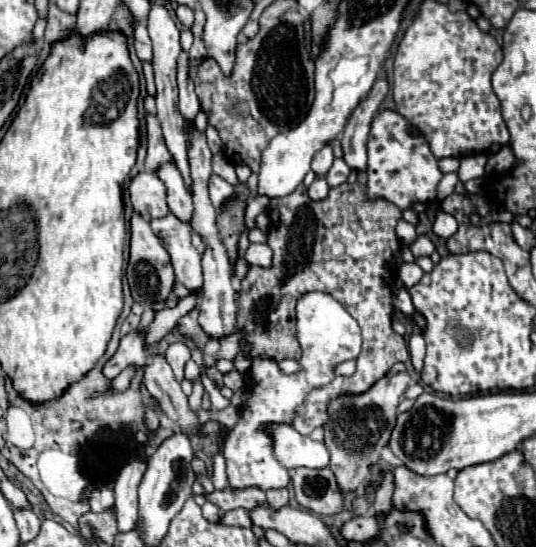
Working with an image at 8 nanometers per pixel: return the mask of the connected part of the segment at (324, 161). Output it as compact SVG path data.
M326 145L322 151L318 151L312 159L312 171L316 173L316 177L326 177L328 169L332 167L334 155L332 155L332 145Z

